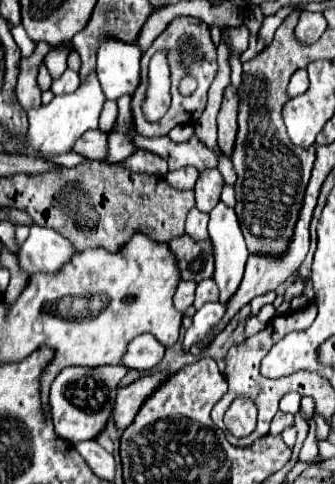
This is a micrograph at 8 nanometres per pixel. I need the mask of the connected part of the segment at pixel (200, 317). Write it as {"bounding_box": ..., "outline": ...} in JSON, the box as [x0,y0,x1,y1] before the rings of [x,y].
{"bounding_box":[183,303,225,349],"outline":[[[205,303],[193,317],[193,325],[187,329],[185,333],[185,341],[183,341],[183,347],[189,349],[193,343],[201,341],[207,333],[211,333],[217,323],[223,319],[225,315],[225,305],[223,303]]]}

